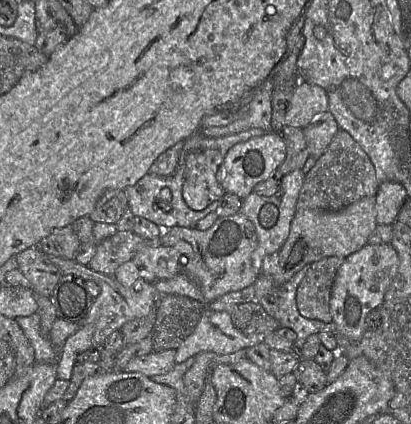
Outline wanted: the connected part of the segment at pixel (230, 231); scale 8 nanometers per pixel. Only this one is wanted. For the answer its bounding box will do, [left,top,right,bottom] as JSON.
[159,212,259,303]

